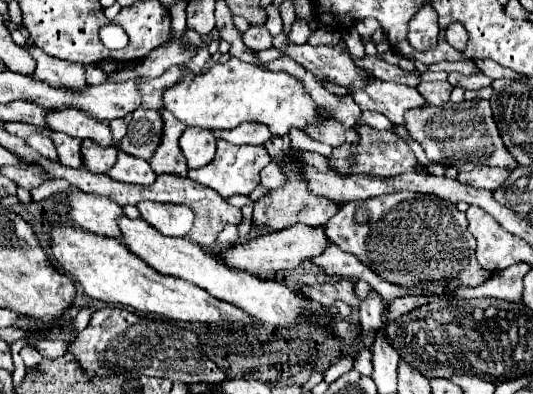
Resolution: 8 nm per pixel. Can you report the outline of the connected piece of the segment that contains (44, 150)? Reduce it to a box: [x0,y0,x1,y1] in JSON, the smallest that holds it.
[26,135,58,161]

